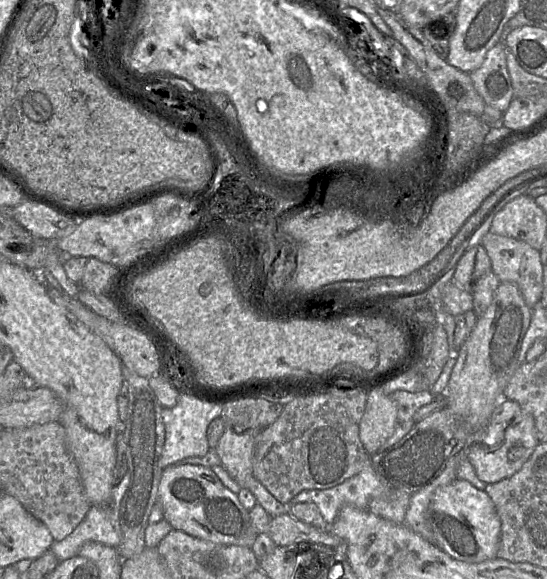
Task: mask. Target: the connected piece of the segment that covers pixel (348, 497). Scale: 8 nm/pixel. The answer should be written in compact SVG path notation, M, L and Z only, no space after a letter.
M370 466L343 483L329 489L303 490L295 496L290 504L314 503L317 505L324 521L330 525L339 511L346 505L368 509L372 499L388 492L400 492L387 487Z

